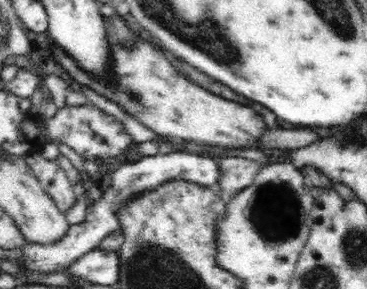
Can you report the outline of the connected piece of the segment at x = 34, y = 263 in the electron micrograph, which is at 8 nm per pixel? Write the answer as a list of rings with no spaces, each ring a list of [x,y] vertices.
[[[169,151],[161,152],[152,157],[136,157],[135,162],[123,164],[109,174],[106,178],[109,184],[103,187],[102,197],[87,209],[86,219],[82,223],[71,225],[67,234],[56,243],[44,245],[26,243],[23,246],[23,256],[16,264],[23,269],[31,269],[37,273],[64,272],[70,263],[74,263],[76,259],[80,259],[88,251],[98,248],[98,245],[110,233],[120,229],[116,211],[132,197],[154,191],[156,187],[160,187],[162,183],[166,183],[170,179],[183,179],[200,186],[215,188],[219,180],[218,176],[218,162],[214,157],[208,158],[200,154]]]

